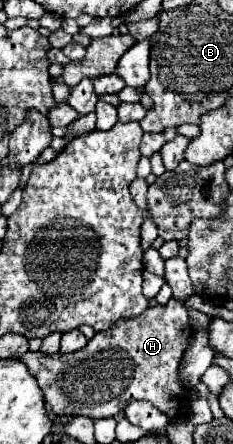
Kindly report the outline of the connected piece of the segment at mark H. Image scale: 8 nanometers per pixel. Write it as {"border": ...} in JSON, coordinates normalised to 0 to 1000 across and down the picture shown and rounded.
{"border":[[[747,671],[712,689],[635,694],[609,712],[506,721],[489,739],[421,748],[369,784],[318,797],[189,802],[172,793],[112,793],[86,811],[155,847],[197,910],[249,932],[489,941],[567,901],[635,901],[730,946],[773,937],[773,905],[790,932],[807,928],[815,878],[773,856],[773,818],[824,757],[798,694]]]}

